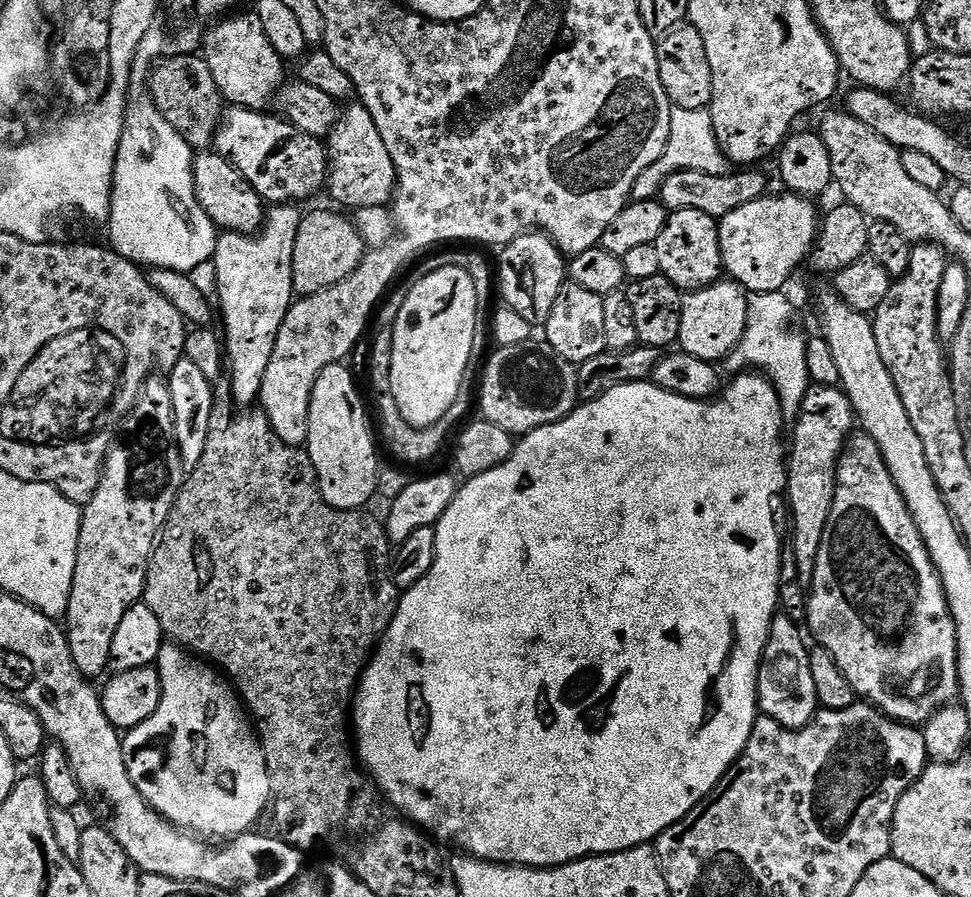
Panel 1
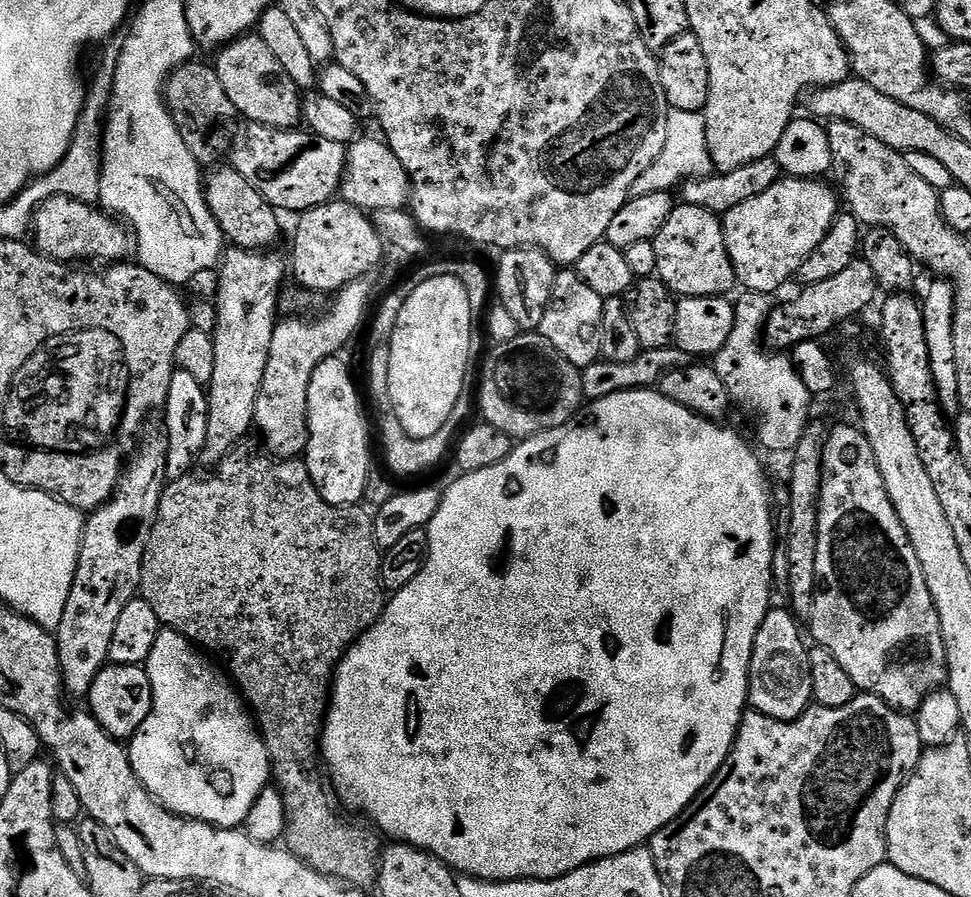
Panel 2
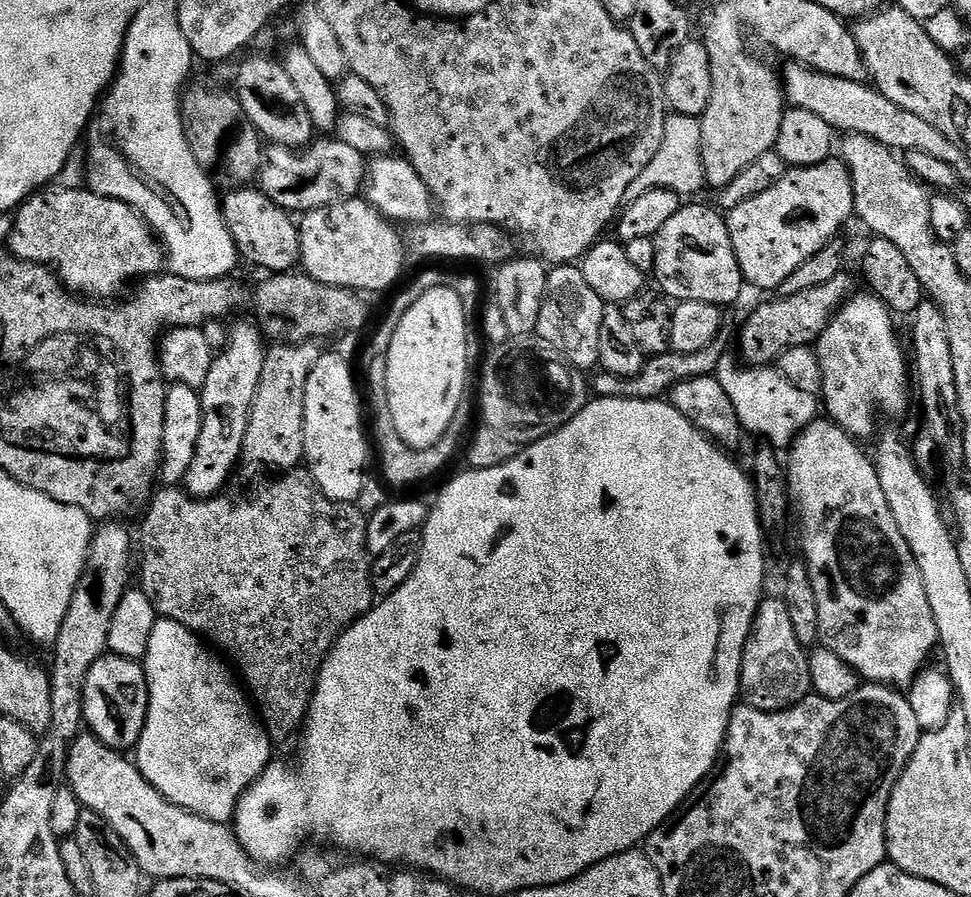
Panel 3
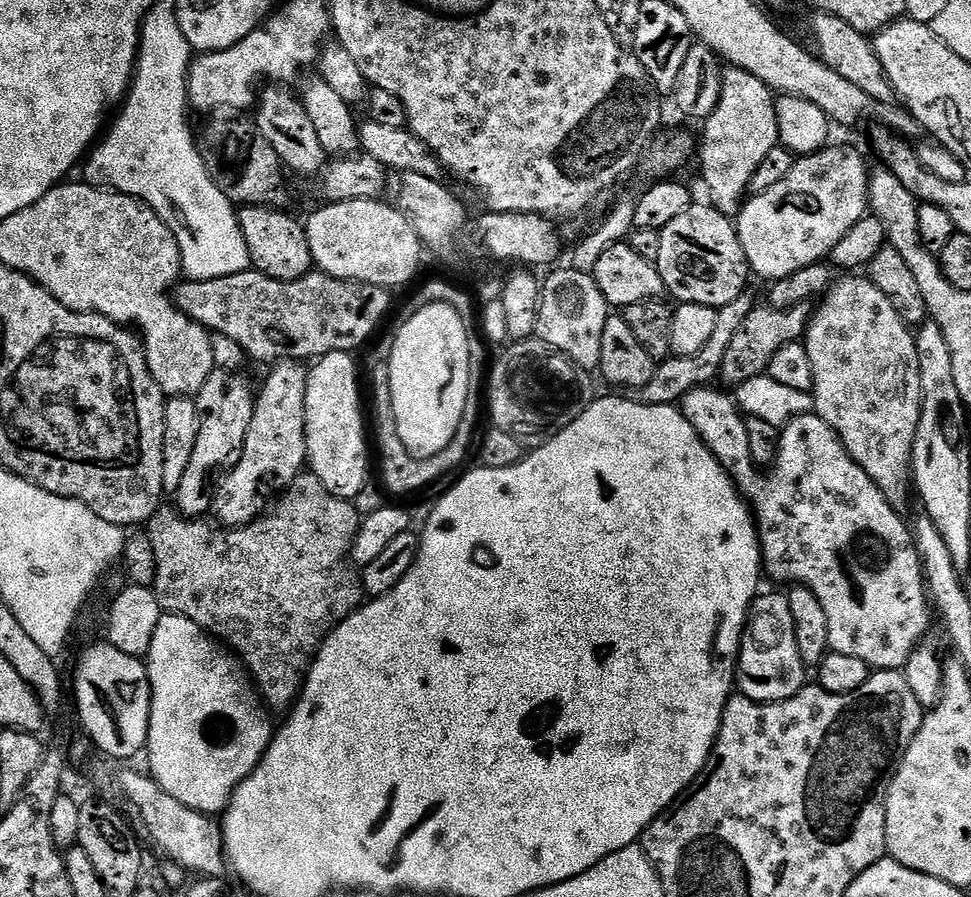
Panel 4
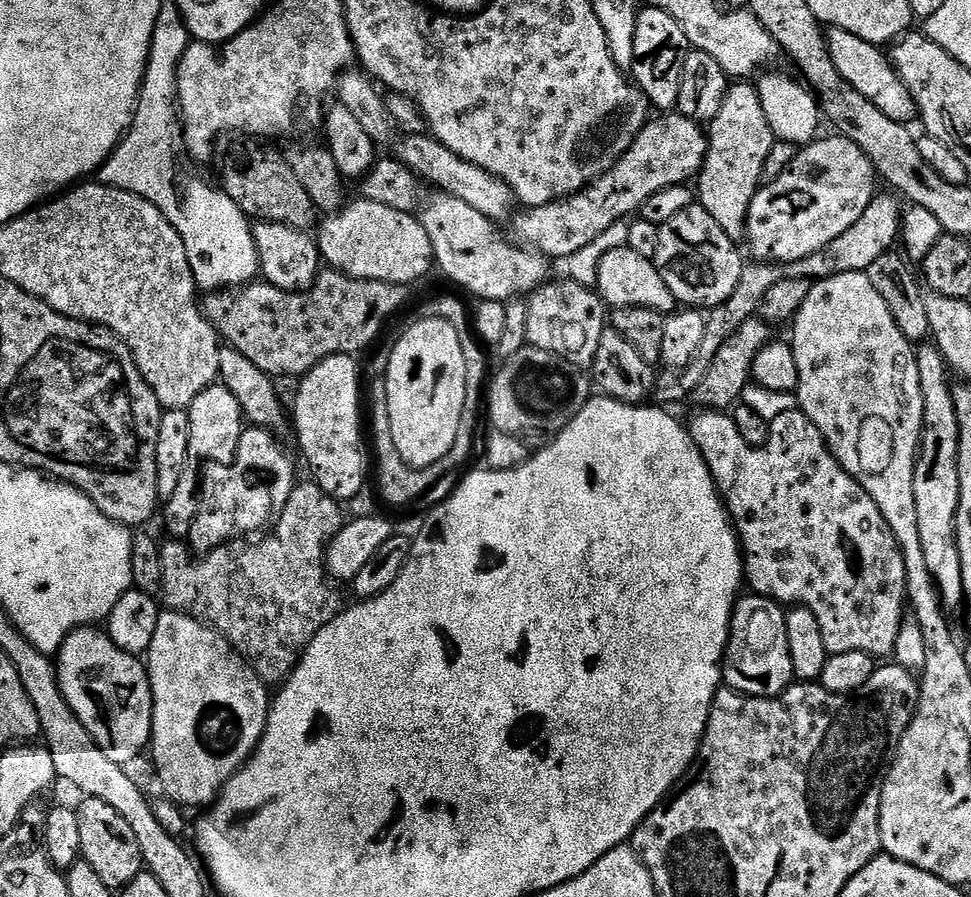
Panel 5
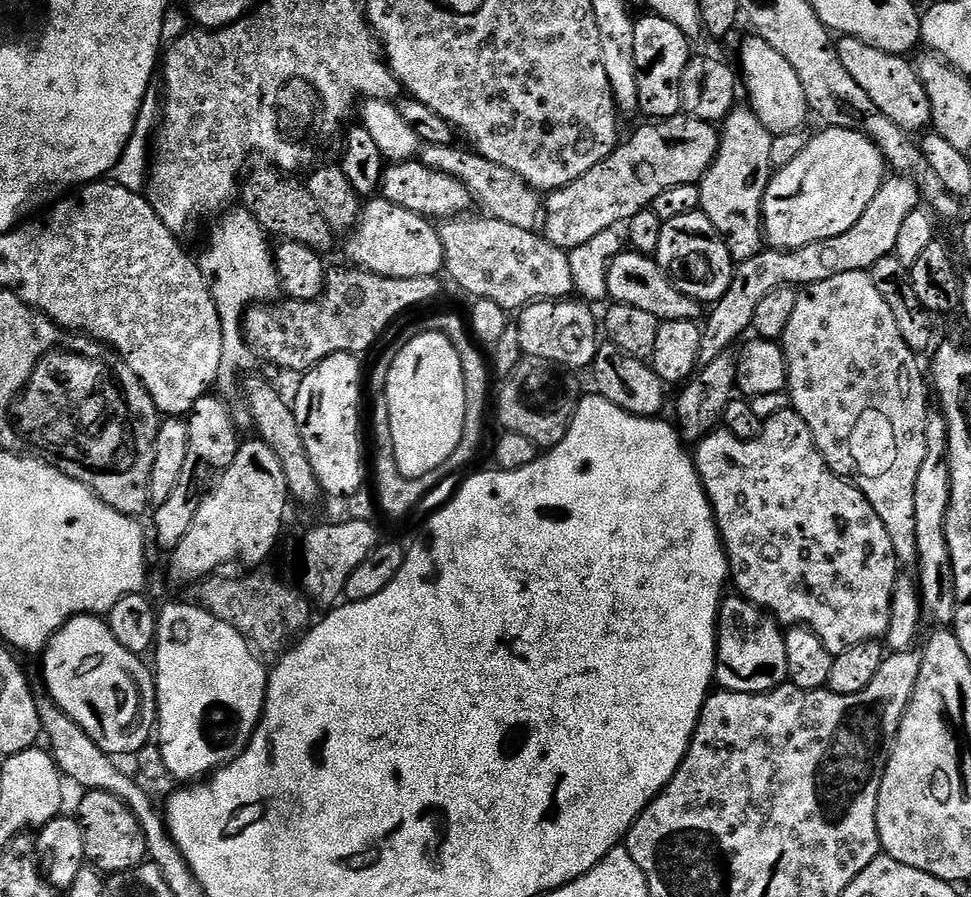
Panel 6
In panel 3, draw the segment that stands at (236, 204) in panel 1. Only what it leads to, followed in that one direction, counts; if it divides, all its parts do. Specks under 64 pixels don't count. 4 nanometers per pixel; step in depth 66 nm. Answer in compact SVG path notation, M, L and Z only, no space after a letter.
M236 186L231 190L233 192L223 193L220 209L237 253L265 268L268 274L293 271L300 264L300 230L293 213L275 204L259 187Z

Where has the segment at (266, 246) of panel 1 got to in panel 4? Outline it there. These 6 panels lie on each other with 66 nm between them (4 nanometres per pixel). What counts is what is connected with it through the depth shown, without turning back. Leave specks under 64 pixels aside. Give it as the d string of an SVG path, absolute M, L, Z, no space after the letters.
M213 371L212 376L206 378L206 386L202 386L194 398L200 411L198 442L194 446L194 455L190 457L190 466L186 466L186 475L174 494L175 507L185 518L204 518L207 512L209 515L213 511L214 496L210 491L212 475L221 471L220 464L231 466L242 458L246 430L250 430L250 418L256 409L254 388L242 377L240 372Z

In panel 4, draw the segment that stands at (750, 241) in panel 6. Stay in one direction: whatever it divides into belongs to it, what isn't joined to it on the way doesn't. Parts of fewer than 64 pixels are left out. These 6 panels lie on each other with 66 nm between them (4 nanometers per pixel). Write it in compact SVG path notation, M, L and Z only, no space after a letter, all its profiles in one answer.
M725 67L718 106L714 114L703 121L702 128L704 137L698 140L698 156L700 152L700 172L708 187L707 199L722 214L735 217L749 195L749 184L758 166L762 165L770 150L780 144L776 100L772 89L746 70Z

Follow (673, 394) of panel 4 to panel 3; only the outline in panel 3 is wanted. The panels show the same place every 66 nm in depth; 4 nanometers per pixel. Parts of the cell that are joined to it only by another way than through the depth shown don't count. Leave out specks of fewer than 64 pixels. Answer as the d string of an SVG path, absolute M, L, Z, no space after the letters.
M721 330L716 340L706 346L706 350L698 350L687 356L681 352L671 350L647 357L642 370L636 376L622 378L618 374L610 374L603 370L597 371L596 377L591 377L590 388L599 398L626 398L627 400L658 400L667 397L673 386L690 378L702 378L703 376L715 376L718 362L729 351L727 331Z

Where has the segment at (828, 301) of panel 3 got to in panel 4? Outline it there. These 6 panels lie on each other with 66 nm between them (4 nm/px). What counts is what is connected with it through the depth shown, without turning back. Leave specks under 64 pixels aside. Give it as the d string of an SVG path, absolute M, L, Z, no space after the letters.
M811 303L799 304L786 310L754 306L750 314L742 318L742 325L738 326L737 333L727 343L723 364L720 367L719 381L721 383L723 381L725 387L734 388L742 382L750 382L750 378L765 375L770 366L770 358L774 358L774 354L778 354L782 346L803 341L804 334L808 330L808 322L813 315L814 308Z

